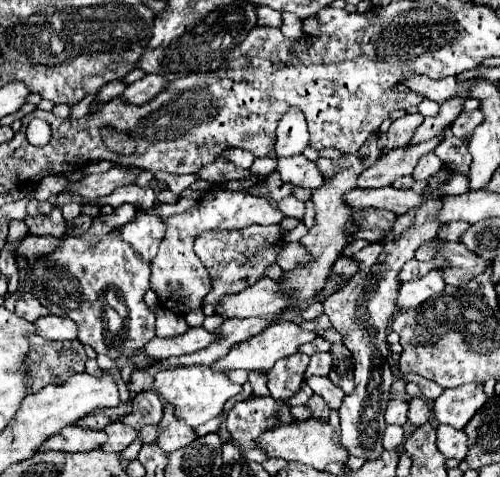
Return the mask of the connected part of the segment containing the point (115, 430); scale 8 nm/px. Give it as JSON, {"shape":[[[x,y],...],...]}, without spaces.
{"shape":[[[121,421],[107,425],[105,431],[109,435],[109,439],[103,445],[105,451],[123,451],[137,437],[137,431],[133,431],[131,427],[125,427]]]}

